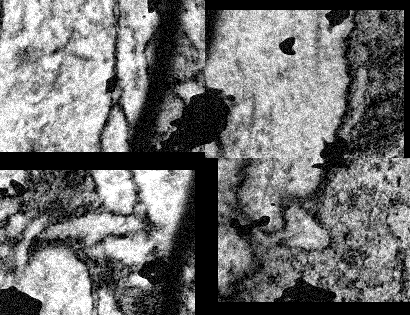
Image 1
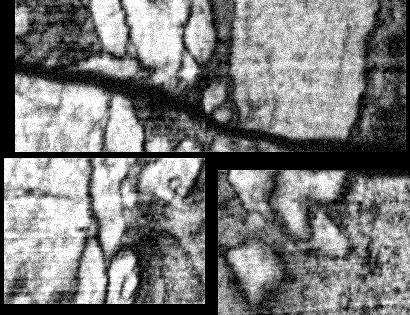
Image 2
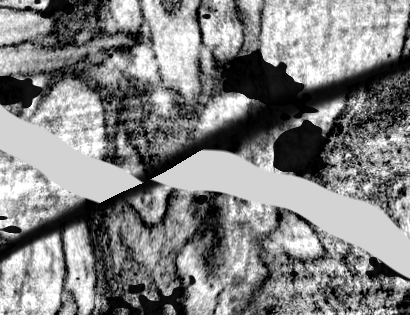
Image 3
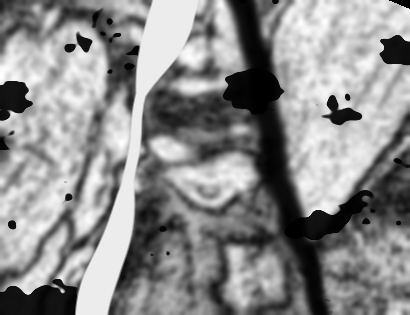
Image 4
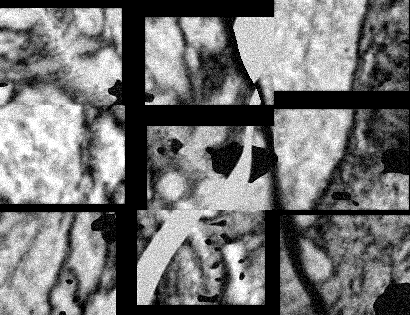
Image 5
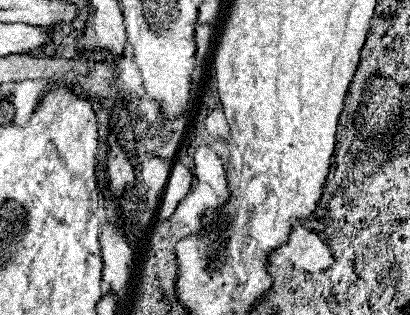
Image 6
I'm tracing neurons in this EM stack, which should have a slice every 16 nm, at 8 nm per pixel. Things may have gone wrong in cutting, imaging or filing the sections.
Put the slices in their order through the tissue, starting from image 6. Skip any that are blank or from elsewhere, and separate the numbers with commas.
6, 3, 5, 4, 1, 2

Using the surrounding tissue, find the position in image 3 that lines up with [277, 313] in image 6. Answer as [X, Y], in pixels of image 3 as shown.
[277, 304]

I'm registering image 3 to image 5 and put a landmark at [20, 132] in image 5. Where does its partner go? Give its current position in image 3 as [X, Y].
[36, 181]

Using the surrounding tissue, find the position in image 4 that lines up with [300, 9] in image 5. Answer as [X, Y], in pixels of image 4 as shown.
[358, 69]

